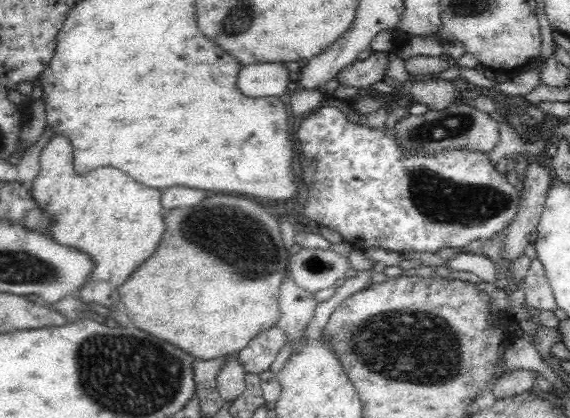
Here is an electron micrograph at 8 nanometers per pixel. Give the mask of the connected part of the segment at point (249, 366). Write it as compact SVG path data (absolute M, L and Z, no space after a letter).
M275 325L259 332L256 338L238 352L238 361L246 374L261 374L268 372L279 350L287 342L284 331Z

